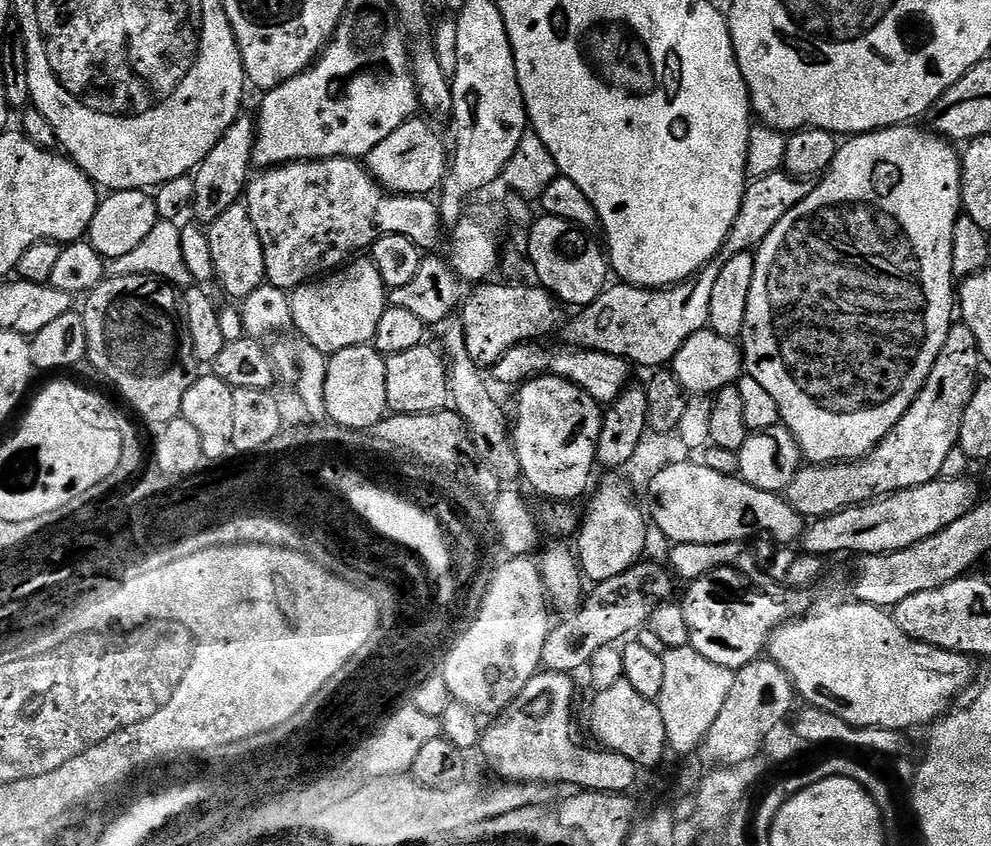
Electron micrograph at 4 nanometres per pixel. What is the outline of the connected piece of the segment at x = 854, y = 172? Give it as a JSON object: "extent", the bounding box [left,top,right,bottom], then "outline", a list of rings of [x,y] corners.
{"extent":[742,126,962,464],"outline":[[[920,126],[879,128],[876,132],[853,135],[839,145],[831,168],[813,187],[808,197],[786,218],[770,230],[760,247],[755,249],[756,269],[746,306],[742,355],[747,375],[754,378],[770,394],[780,415],[780,424],[796,440],[800,455],[808,464],[842,464],[861,460],[876,449],[877,444],[906,414],[914,398],[924,388],[930,370],[946,342],[954,323],[954,277],[952,275],[952,243],[954,226],[962,215],[960,202],[960,156],[952,153],[949,141]]]}

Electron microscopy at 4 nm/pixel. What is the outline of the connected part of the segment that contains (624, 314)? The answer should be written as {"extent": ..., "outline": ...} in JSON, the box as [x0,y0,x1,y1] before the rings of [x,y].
{"extent":[572,259,720,370],"outline":[[[719,259],[711,260],[695,278],[663,290],[638,288],[623,282],[605,287],[603,294],[593,304],[575,313],[572,340],[576,344],[573,345],[580,350],[621,356],[629,365],[641,364],[647,370],[660,370],[671,365],[676,351],[694,333],[705,331],[710,293],[714,290],[714,278],[718,278],[720,265]]]}

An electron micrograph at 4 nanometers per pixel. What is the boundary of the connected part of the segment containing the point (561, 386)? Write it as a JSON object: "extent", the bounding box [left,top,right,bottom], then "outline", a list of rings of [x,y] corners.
{"extent":[510,374,602,502],"outline":[[[540,374],[535,378],[529,379],[527,383],[519,389],[520,397],[516,400],[516,424],[511,425],[510,428],[510,439],[512,442],[512,451],[516,453],[516,466],[519,475],[524,475],[524,480],[537,492],[540,496],[549,496],[549,501],[552,502],[576,502],[580,495],[584,491],[587,493],[588,479],[592,476],[592,468],[596,464],[596,443],[598,442],[598,434],[600,433],[600,421],[602,419],[602,408],[601,405],[596,403],[594,398],[590,398],[590,394],[586,394],[578,387],[577,384],[573,384],[571,380],[563,380],[557,376],[551,374]]]}

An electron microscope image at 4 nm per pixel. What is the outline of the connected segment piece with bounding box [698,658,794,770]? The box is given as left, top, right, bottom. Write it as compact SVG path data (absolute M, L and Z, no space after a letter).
M761 658L746 666L735 669L734 686L730 686L730 695L722 705L714 726L706 734L699 746L698 757L705 769L719 769L721 766L733 766L744 763L761 755L766 734L789 719L793 711L794 689L788 675L773 660Z

